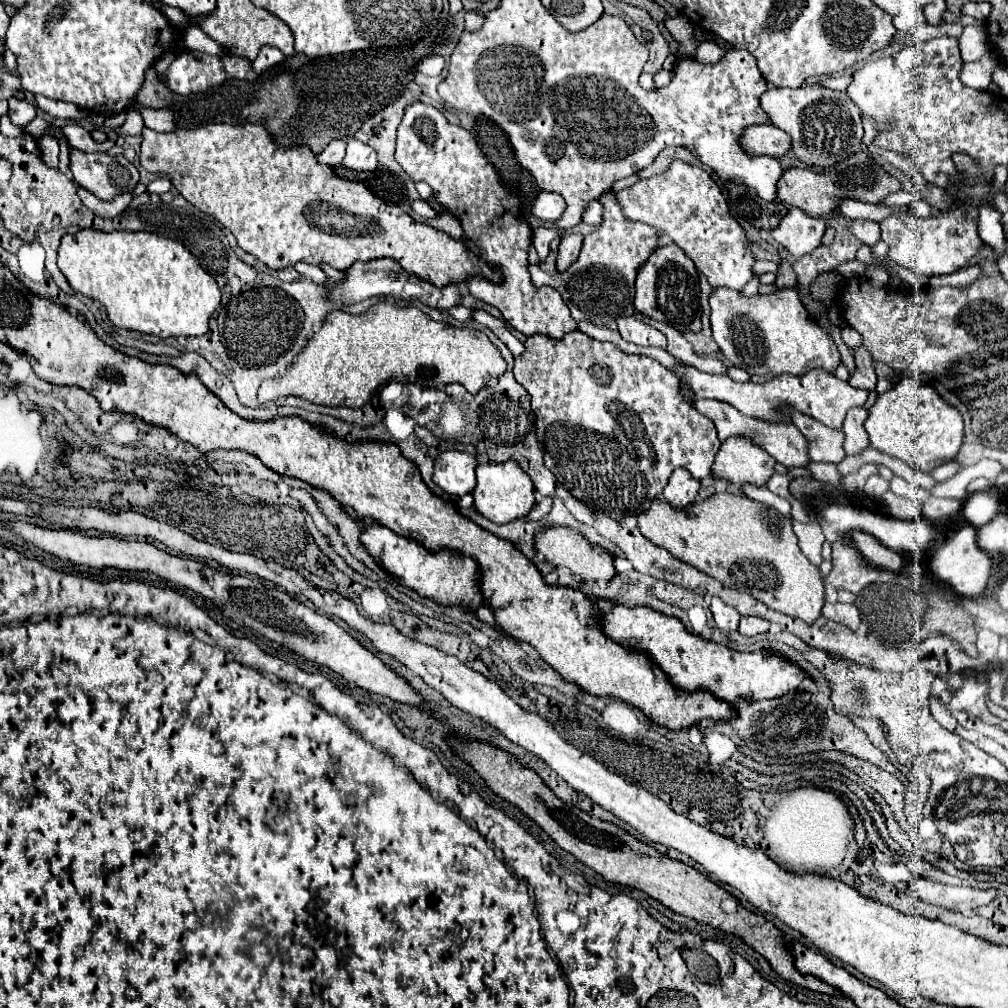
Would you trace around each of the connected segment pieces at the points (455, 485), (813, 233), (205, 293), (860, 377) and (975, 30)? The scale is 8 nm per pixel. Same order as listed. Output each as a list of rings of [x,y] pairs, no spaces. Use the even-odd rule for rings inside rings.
[[[446,450],[434,460],[434,484],[450,496],[470,494],[474,488],[474,470],[478,460],[472,454]]]
[[[790,208],[788,214],[780,220],[778,228],[772,230],[772,236],[778,244],[782,244],[792,256],[810,254],[826,232],[826,222],[810,218],[800,208]]]
[[[80,230],[76,234],[66,234],[58,248],[58,268],[72,286],[74,292],[98,300],[118,328],[136,330],[142,334],[154,334],[158,338],[170,336],[202,336],[208,332],[208,320],[220,304],[220,290],[188,248],[180,242],[162,238],[150,232],[100,232],[100,230]]]
[[[864,346],[858,348],[850,348],[854,360],[856,360],[856,372],[850,376],[850,384],[854,388],[872,392],[876,386],[876,374],[872,368],[872,356],[868,354],[868,350]]]
[[[976,24],[964,26],[964,30],[958,38],[958,44],[960,44],[960,54],[962,54],[964,62],[976,62],[990,50],[988,34]]]

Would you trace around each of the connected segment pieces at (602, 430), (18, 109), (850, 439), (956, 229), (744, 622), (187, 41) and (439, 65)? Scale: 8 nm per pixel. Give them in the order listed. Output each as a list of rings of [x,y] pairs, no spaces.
[[[580,330],[562,340],[534,334],[526,338],[524,352],[514,358],[514,378],[530,396],[546,468],[576,500],[594,512],[604,512],[612,520],[646,512],[678,466],[686,468],[696,480],[712,476],[712,464],[720,450],[714,422],[684,400],[676,374],[654,358],[624,354],[614,344],[594,340]]]
[[[10,98],[8,102],[10,102],[8,114],[10,114],[10,118],[12,118],[12,122],[14,122],[16,126],[24,128],[28,122],[32,122],[32,120],[36,118],[36,108],[34,108],[30,102],[26,102],[26,100],[16,100],[16,98]]]
[[[854,408],[852,412],[848,412],[842,432],[844,432],[844,452],[848,456],[856,456],[860,452],[864,452],[870,446],[868,434],[864,430],[864,420],[866,420],[868,410],[866,408]]]
[[[958,208],[944,212],[940,216],[932,216],[928,220],[918,218],[914,212],[888,216],[880,222],[882,240],[890,246],[888,256],[918,274],[924,276],[938,276],[938,274],[952,274],[970,264],[970,260],[980,252],[982,240],[978,236],[978,228],[972,220],[964,218]]]
[[[744,616],[744,618],[740,620],[738,632],[744,634],[744,636],[758,636],[758,634],[768,632],[768,628],[770,628],[770,622],[768,622],[768,620],[758,618],[758,616]]]
[[[191,25],[184,36],[184,46],[187,50],[198,50],[206,54],[222,56],[224,49],[207,36],[198,25]]]
[[[426,56],[422,58],[422,62],[418,64],[418,70],[428,74],[428,76],[440,76],[440,72],[445,67],[445,60],[441,56]]]

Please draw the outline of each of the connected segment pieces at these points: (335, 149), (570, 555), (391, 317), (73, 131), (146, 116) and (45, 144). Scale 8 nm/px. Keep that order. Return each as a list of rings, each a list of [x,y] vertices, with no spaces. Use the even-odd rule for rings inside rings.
[[[334,140],[332,144],[328,144],[320,154],[316,154],[320,164],[328,164],[328,166],[338,166],[340,160],[344,158],[344,148],[346,148],[346,140]]]
[[[552,526],[552,528],[540,530],[536,534],[536,538],[534,538],[534,548],[552,566],[556,566],[556,568],[568,568],[572,574],[580,576],[584,582],[602,582],[602,584],[606,584],[616,574],[614,564],[612,564],[612,556],[604,548],[592,546],[584,536],[580,536],[578,532],[574,532],[570,528],[564,528],[564,526]]]
[[[380,302],[360,316],[332,310],[324,318],[320,332],[306,342],[286,374],[260,384],[258,402],[268,404],[280,396],[298,396],[322,406],[360,408],[392,380],[428,388],[458,382],[470,394],[476,394],[504,372],[504,358],[484,332],[442,326],[442,322],[430,320],[418,308],[398,308]]]
[[[70,120],[66,122],[66,126],[62,126],[62,134],[68,138],[72,148],[82,150],[82,152],[106,152],[106,150],[110,150],[114,146],[112,140],[106,140],[102,144],[94,142],[92,136],[82,126],[78,126],[76,122],[70,122]]]
[[[134,104],[132,110],[136,110],[142,116],[144,126],[148,126],[148,128],[154,128],[154,130],[172,130],[174,128],[174,116],[168,110],[142,108],[138,104]]]
[[[42,136],[38,140],[38,148],[42,154],[42,160],[50,166],[50,168],[58,168],[58,140],[52,136]]]

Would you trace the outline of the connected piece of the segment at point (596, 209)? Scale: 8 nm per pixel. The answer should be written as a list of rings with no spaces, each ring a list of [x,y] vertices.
[[[592,200],[592,202],[586,206],[584,214],[582,214],[582,222],[584,222],[584,224],[598,226],[598,224],[600,224],[600,220],[602,220],[602,208],[600,208],[598,200]]]

